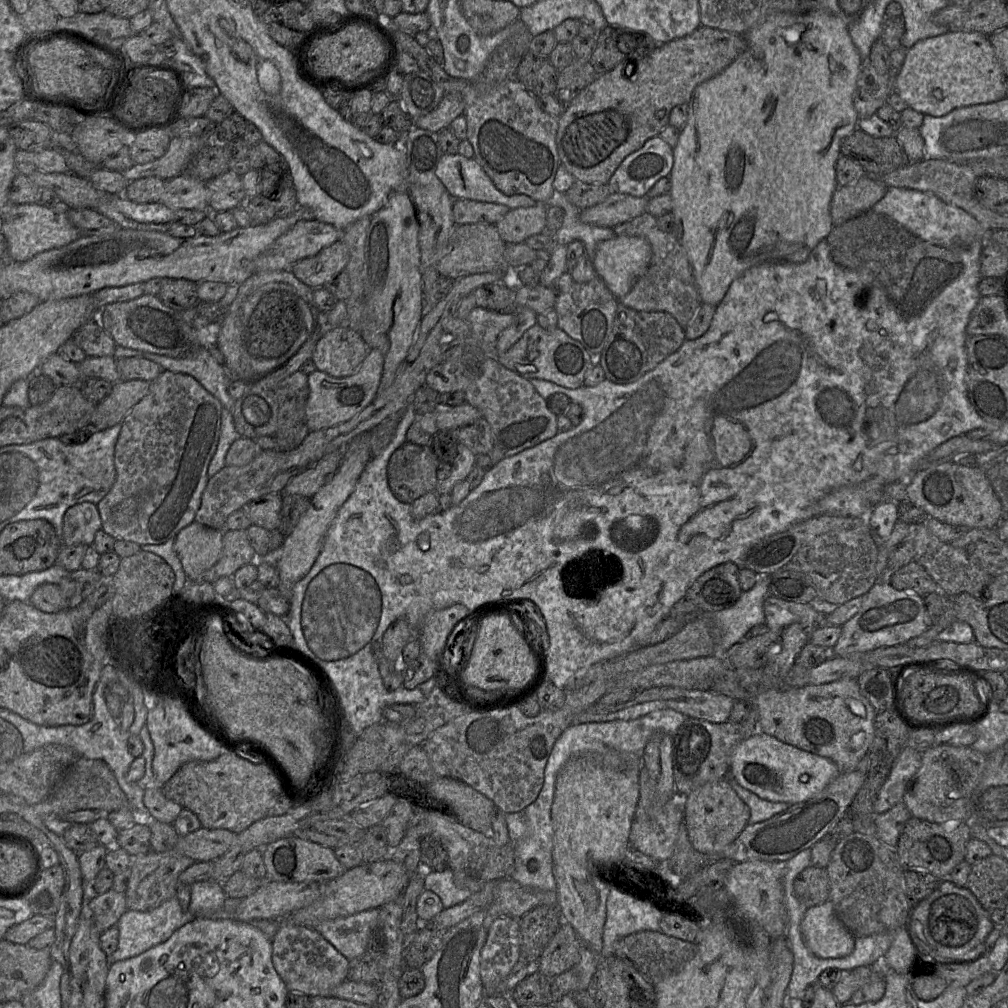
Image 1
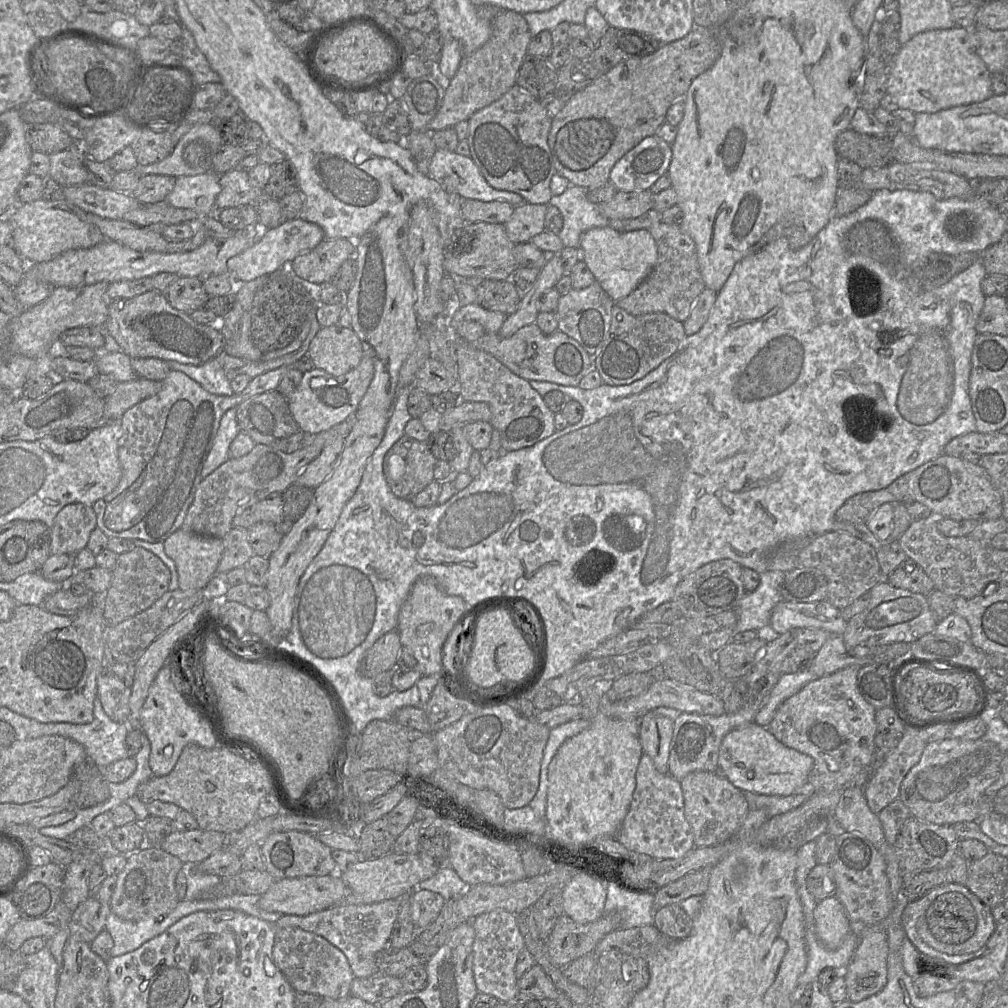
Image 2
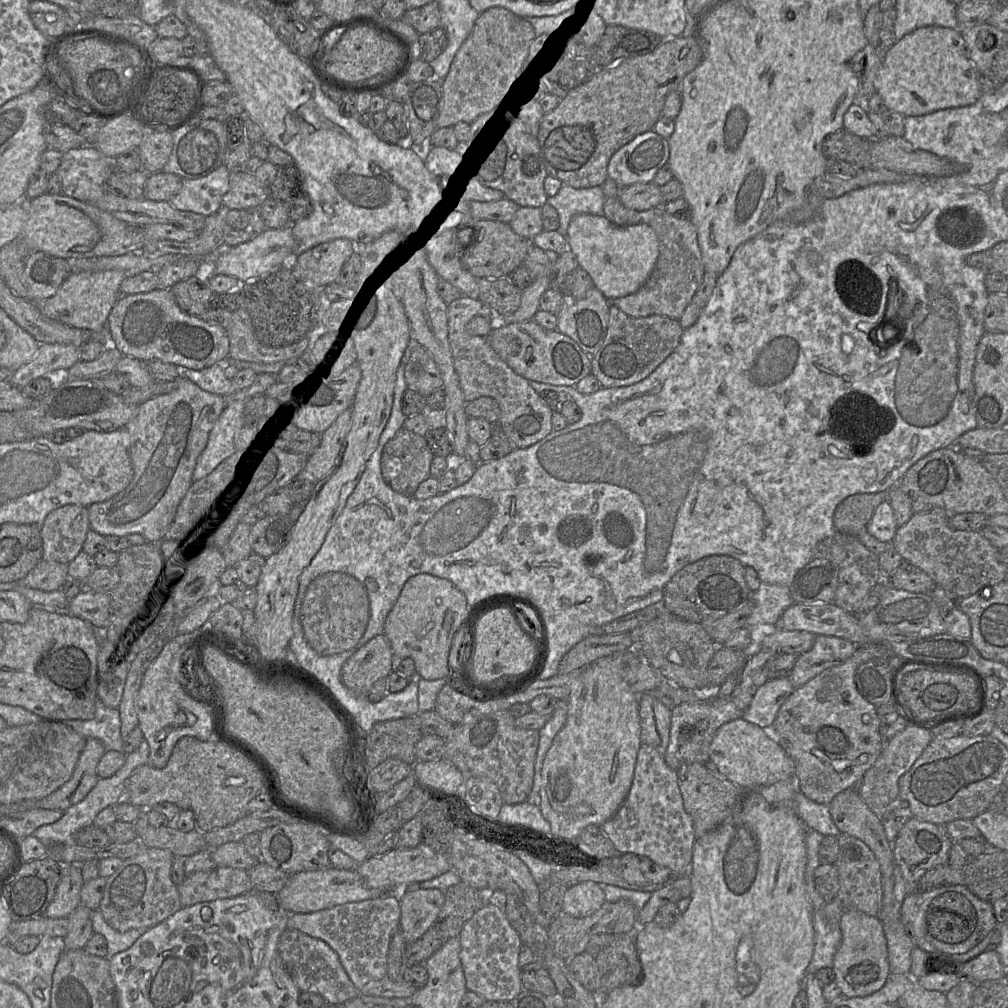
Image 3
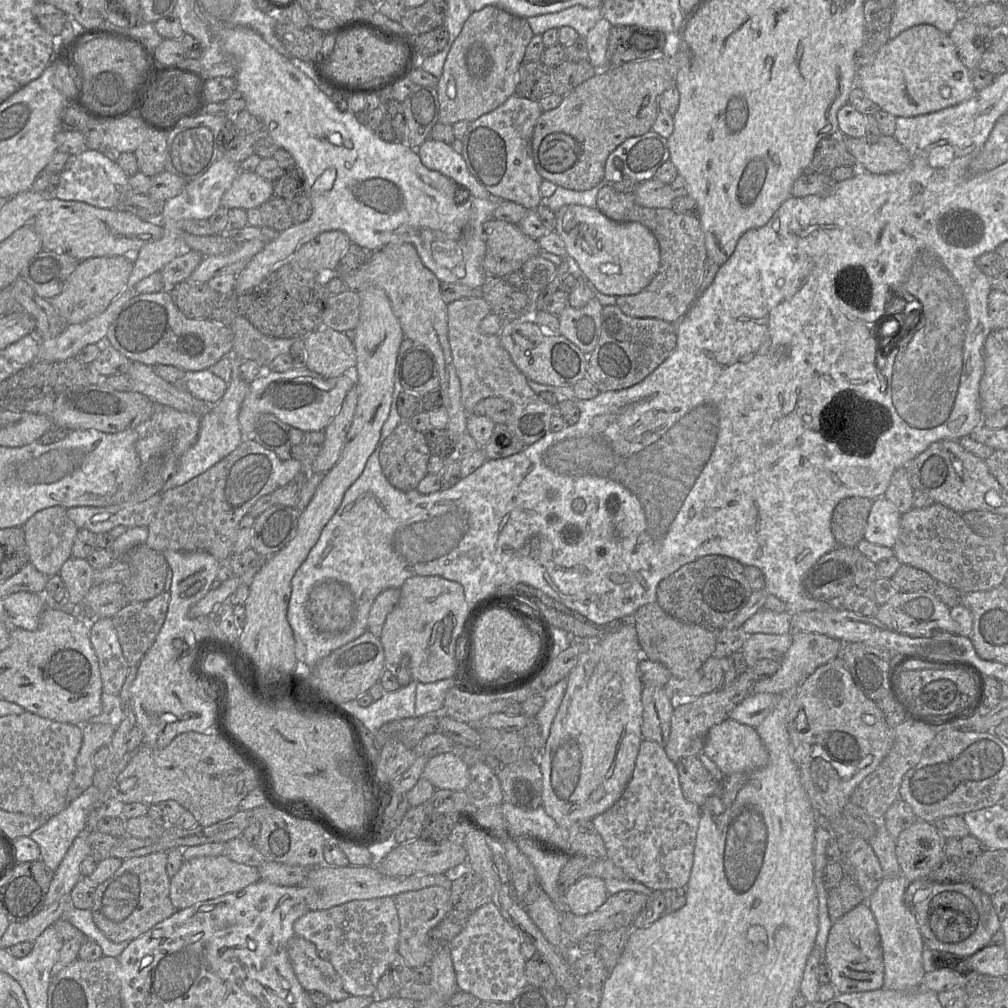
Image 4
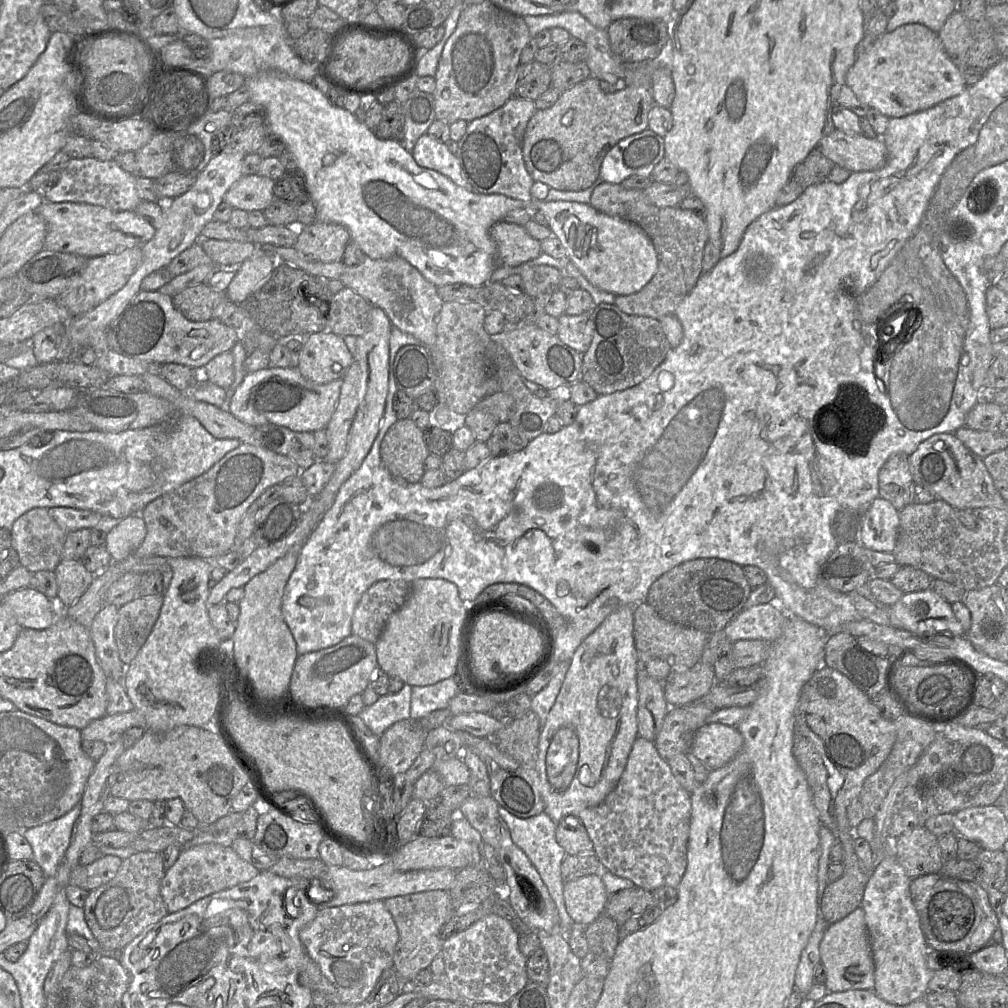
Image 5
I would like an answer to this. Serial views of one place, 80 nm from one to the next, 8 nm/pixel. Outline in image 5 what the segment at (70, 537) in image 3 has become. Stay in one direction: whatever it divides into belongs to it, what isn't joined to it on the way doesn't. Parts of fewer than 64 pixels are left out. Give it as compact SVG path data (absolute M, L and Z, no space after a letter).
M46 508L32 509L15 520L10 529L13 546L16 549L20 566L31 573L38 571L54 571L61 562L61 554L67 536Z

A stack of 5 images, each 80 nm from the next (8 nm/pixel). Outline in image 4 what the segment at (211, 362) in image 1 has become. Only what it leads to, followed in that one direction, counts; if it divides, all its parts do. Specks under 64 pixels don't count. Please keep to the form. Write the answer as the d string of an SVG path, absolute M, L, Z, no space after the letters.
M210 370L185 372L184 389L192 397L215 405L224 395L227 383Z

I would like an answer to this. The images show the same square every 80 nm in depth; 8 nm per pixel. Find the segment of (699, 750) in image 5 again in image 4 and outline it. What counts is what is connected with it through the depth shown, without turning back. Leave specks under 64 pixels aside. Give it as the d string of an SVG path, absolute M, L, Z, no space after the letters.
M731 718L710 728L705 739L703 753L717 765L725 777L751 773L764 767L769 759L768 751L756 729Z

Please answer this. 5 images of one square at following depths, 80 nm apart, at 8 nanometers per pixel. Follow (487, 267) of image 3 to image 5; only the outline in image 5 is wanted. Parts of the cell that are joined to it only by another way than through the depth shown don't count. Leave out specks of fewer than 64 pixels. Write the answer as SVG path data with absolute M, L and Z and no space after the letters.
M503 220L490 229L496 246L496 267L519 267L536 259L541 253L541 241L533 238L524 228Z

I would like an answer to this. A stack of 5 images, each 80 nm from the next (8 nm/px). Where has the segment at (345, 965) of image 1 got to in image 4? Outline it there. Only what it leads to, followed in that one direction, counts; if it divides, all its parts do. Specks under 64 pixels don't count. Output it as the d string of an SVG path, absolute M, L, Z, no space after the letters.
M294 935L288 942L287 951L297 979L307 992L323 992L330 1001L341 1001L350 996L339 974L318 954L315 944Z

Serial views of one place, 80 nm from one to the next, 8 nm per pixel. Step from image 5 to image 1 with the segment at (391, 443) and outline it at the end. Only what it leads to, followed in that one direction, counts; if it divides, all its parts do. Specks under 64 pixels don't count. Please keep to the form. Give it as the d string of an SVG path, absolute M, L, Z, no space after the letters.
M406 441L391 455L387 478L393 495L411 504L422 495L435 491L440 460L429 446Z

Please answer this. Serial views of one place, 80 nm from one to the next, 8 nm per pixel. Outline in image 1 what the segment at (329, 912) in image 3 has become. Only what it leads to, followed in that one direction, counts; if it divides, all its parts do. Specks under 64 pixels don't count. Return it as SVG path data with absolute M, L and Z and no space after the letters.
M379 908L319 923L314 929L349 961L365 954Z

